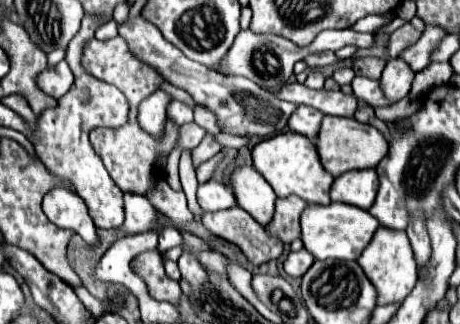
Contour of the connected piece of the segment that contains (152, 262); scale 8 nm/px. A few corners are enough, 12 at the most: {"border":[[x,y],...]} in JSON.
{"border":[[159,252],[137,256],[143,276],[155,300],[179,304],[179,282],[167,278]]}

